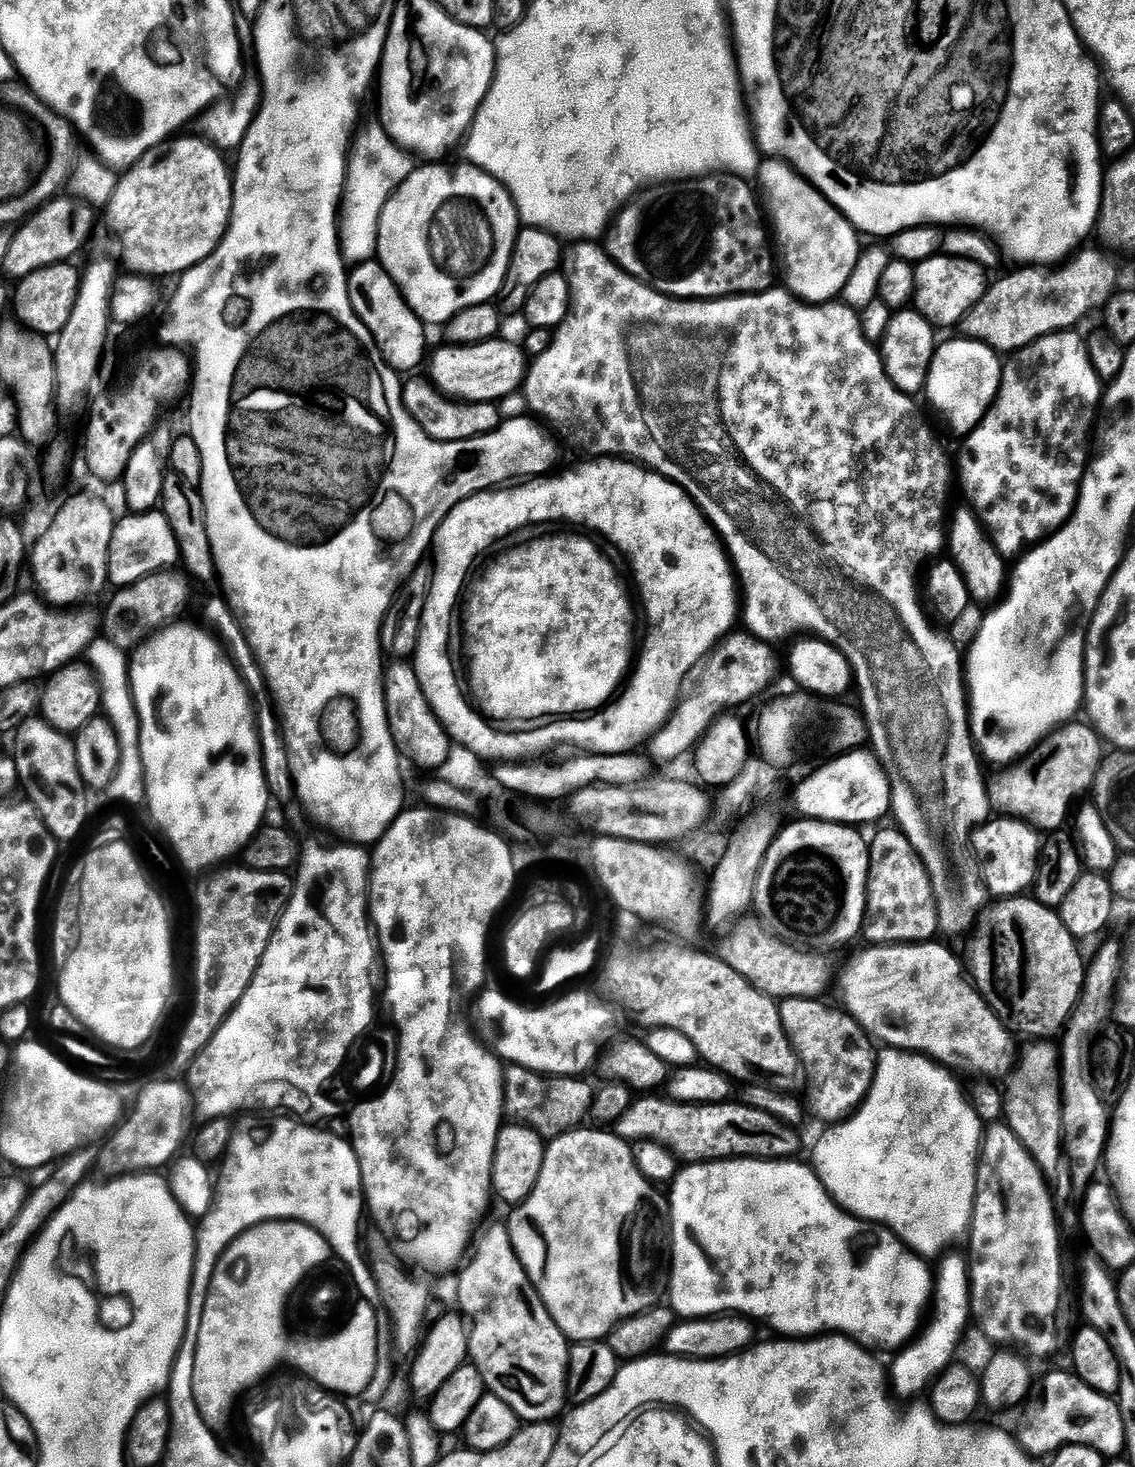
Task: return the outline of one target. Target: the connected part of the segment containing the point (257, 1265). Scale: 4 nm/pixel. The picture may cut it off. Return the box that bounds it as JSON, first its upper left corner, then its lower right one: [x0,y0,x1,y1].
[194,1224,380,1430]

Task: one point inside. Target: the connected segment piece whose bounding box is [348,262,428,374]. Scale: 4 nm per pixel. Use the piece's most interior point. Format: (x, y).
(399, 334)

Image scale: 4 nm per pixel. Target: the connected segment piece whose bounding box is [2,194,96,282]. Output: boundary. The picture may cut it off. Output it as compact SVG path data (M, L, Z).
M68 194L57 195L36 209L11 233L6 258L2 263L5 274L13 276L13 281L19 282L26 278L26 274L34 274L34 270L63 264L76 258L72 256L78 255L83 250L84 243L87 242L88 235L96 224L96 216L92 212L95 212L93 205Z

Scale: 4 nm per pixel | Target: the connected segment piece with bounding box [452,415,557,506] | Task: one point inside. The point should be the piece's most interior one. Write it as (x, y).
(518, 449)

